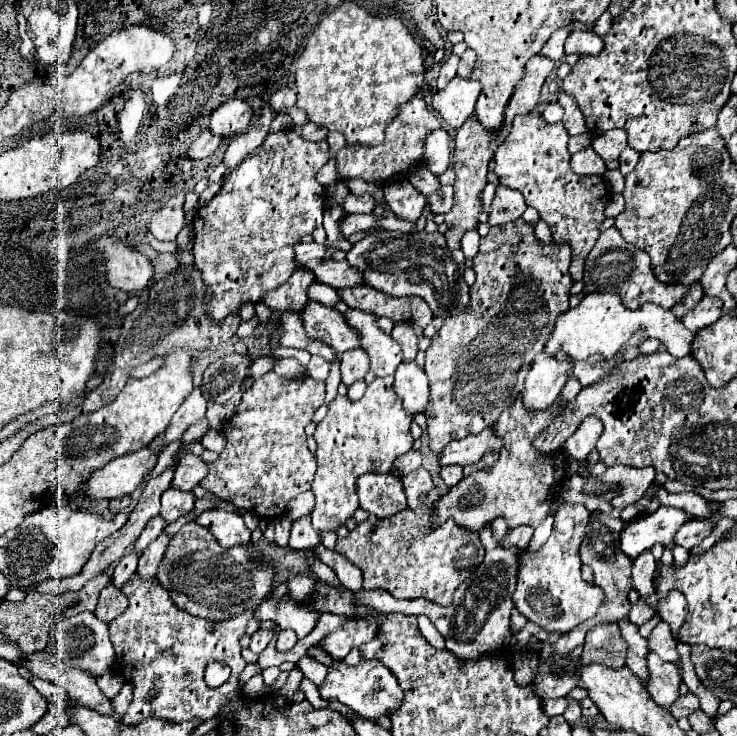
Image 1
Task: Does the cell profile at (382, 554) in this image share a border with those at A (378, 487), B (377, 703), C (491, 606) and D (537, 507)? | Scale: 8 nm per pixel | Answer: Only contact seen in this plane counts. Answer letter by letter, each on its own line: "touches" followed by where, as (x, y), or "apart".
A: touches (388, 517)
B: apart
C: touches (426, 597)
D: touches (446, 522)

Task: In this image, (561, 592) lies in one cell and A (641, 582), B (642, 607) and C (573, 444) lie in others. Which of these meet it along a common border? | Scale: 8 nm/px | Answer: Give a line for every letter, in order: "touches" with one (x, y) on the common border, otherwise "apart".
A: apart
B: apart
C: apart

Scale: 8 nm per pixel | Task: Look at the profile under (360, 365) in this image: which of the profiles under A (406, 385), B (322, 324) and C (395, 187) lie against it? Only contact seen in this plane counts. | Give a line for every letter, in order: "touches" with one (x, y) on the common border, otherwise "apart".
A: apart
B: touches (349, 349)
C: apart

